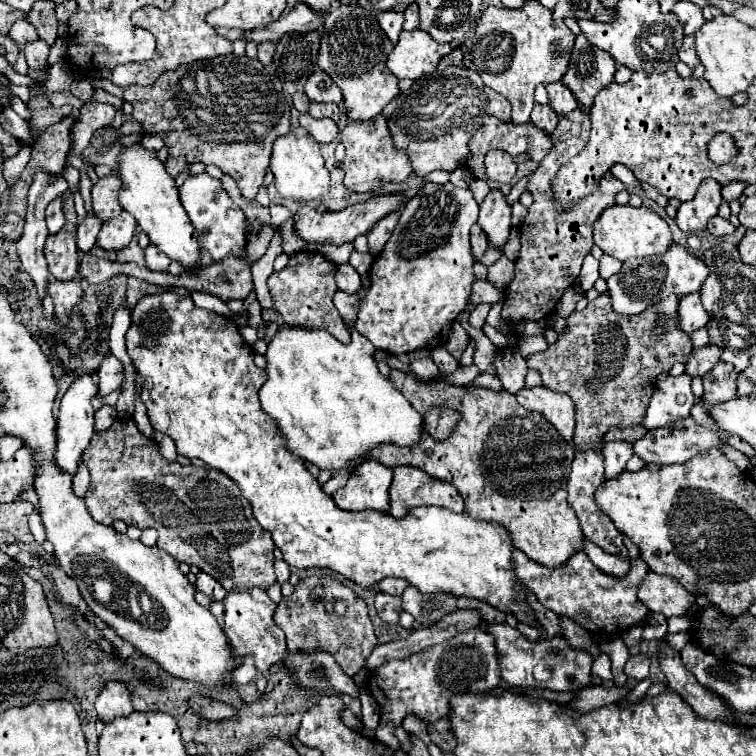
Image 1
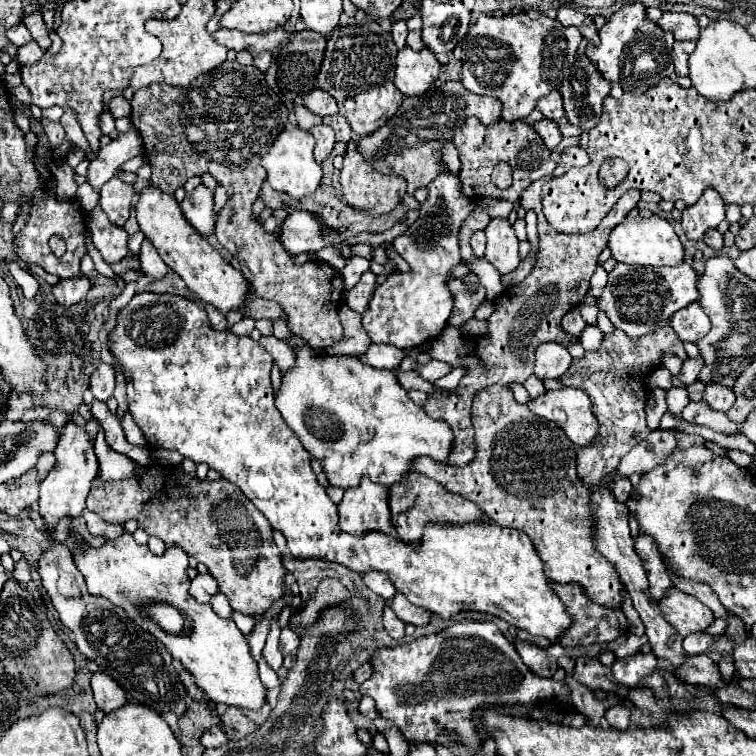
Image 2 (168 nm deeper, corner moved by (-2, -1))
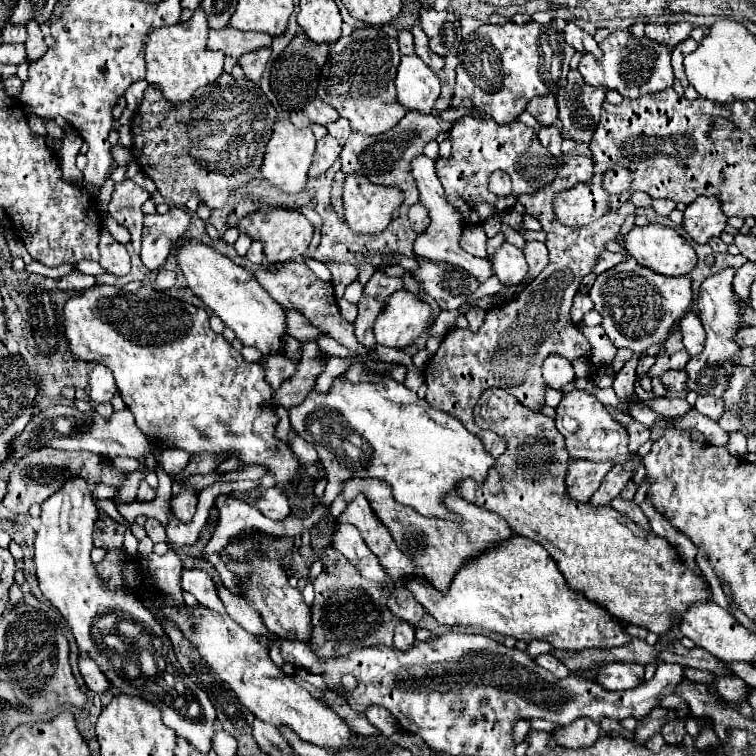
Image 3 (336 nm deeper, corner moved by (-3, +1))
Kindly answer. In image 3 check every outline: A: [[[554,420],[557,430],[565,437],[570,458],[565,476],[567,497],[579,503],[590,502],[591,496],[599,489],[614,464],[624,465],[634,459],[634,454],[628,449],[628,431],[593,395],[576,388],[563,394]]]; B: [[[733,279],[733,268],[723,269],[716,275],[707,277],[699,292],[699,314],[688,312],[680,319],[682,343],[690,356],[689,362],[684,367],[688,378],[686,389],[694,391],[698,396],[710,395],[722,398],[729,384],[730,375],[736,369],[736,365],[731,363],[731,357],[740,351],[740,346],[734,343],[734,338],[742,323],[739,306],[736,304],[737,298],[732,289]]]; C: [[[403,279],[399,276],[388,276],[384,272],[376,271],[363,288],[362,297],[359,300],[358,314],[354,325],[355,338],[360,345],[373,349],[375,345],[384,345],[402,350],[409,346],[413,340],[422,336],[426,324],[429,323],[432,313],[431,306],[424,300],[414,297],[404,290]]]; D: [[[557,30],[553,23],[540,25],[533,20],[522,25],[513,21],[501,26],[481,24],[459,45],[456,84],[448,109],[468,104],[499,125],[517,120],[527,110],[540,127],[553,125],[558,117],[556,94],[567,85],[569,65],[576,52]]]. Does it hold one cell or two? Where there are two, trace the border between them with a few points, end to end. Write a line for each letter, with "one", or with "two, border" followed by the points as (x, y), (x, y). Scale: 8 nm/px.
A: two, border (570, 460), (610, 461), (613, 464)
B: two, border (698, 314), (697, 316), (704, 329), (705, 338), (703, 348), (697, 354), (690, 357)
C: two, border (403, 290), (393, 293), (376, 315), (371, 329), (376, 343)
D: two, border (555, 96), (553, 94), (535, 96), (526, 105), (526, 109)

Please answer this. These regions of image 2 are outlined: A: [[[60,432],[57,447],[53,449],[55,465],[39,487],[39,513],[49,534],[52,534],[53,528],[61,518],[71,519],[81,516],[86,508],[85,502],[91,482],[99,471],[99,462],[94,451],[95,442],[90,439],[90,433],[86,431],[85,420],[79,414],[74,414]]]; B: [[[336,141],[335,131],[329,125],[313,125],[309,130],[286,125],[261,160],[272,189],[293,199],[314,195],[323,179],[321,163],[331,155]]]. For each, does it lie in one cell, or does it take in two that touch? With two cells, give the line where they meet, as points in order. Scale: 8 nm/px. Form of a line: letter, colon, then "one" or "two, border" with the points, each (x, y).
A: one
B: two, border (309, 130), (314, 138), (312, 154), (320, 164)

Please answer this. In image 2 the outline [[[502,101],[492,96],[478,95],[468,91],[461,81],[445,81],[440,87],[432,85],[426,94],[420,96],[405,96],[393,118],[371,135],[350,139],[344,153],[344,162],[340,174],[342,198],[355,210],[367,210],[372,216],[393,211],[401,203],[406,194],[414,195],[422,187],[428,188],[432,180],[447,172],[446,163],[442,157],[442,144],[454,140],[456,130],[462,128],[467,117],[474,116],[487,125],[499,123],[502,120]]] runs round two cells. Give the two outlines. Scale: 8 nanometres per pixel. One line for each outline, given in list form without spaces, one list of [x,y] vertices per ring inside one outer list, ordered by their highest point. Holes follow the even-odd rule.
[[[445,81],[440,87],[432,85],[426,94],[405,96],[393,118],[366,137],[356,138],[362,156],[379,173],[398,175],[407,182],[407,194],[414,195],[432,180],[447,172],[442,157],[442,144],[454,140],[456,130],[462,128],[467,117],[474,116],[487,125],[502,120],[502,101],[492,96],[468,91],[461,81]]]
[[[356,137],[347,141],[347,149],[344,153],[344,162],[340,174],[342,185],[342,198],[355,210],[367,210],[372,216],[393,211],[401,203],[402,197],[407,194],[407,182],[398,175],[386,175],[379,173],[370,166],[370,163],[362,156],[357,145]]]

